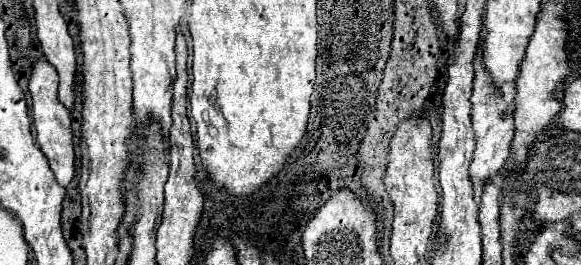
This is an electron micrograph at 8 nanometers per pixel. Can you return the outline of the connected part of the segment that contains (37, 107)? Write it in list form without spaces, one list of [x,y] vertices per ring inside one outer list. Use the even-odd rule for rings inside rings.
[[[43,57],[37,59],[29,73],[29,93],[31,93],[31,113],[33,113],[33,127],[37,131],[37,145],[49,161],[49,167],[59,185],[69,185],[75,177],[75,151],[73,151],[73,133],[71,133],[71,115],[69,109],[59,101],[57,87],[59,77],[53,65],[49,65]]]

